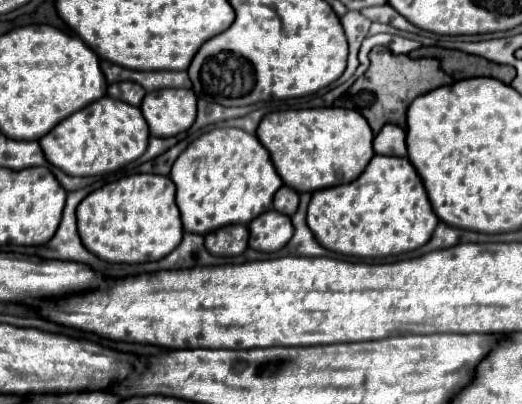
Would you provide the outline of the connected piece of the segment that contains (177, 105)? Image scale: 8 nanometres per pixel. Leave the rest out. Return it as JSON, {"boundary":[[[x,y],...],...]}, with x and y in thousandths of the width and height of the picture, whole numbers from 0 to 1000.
{"boundary":[[[307,220],[280,230],[268,275],[291,339],[333,339],[375,295],[375,235],[368,220]]]}

